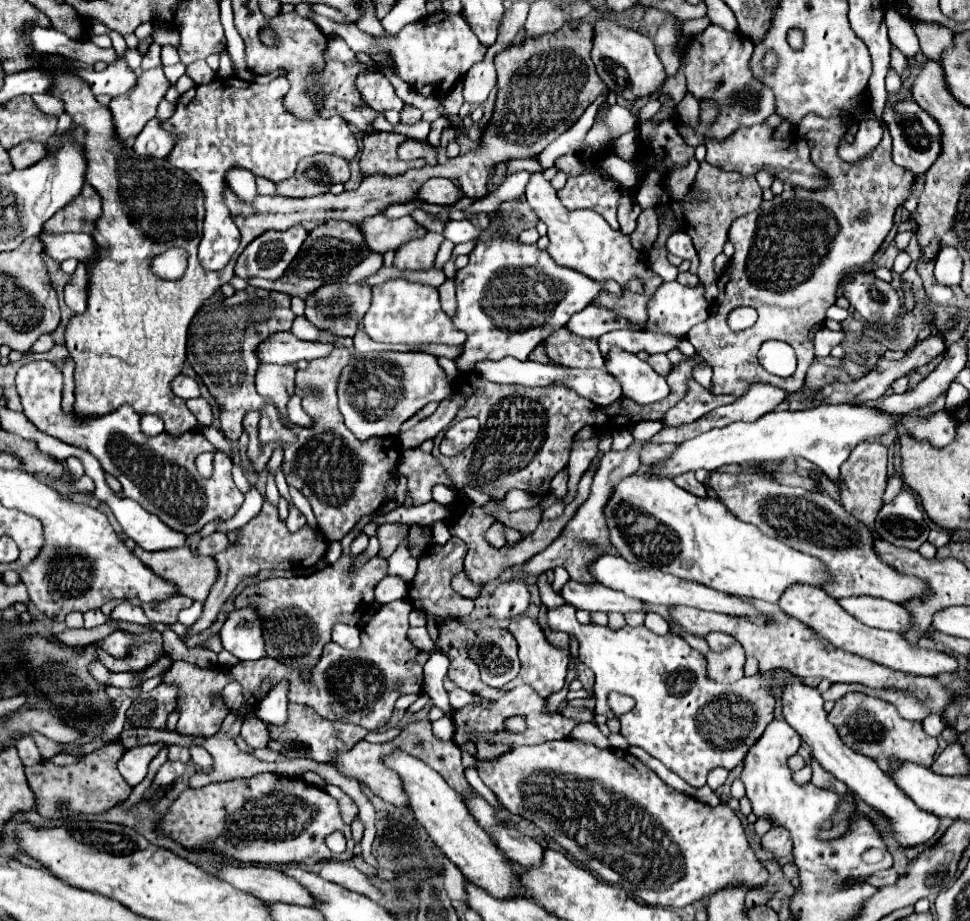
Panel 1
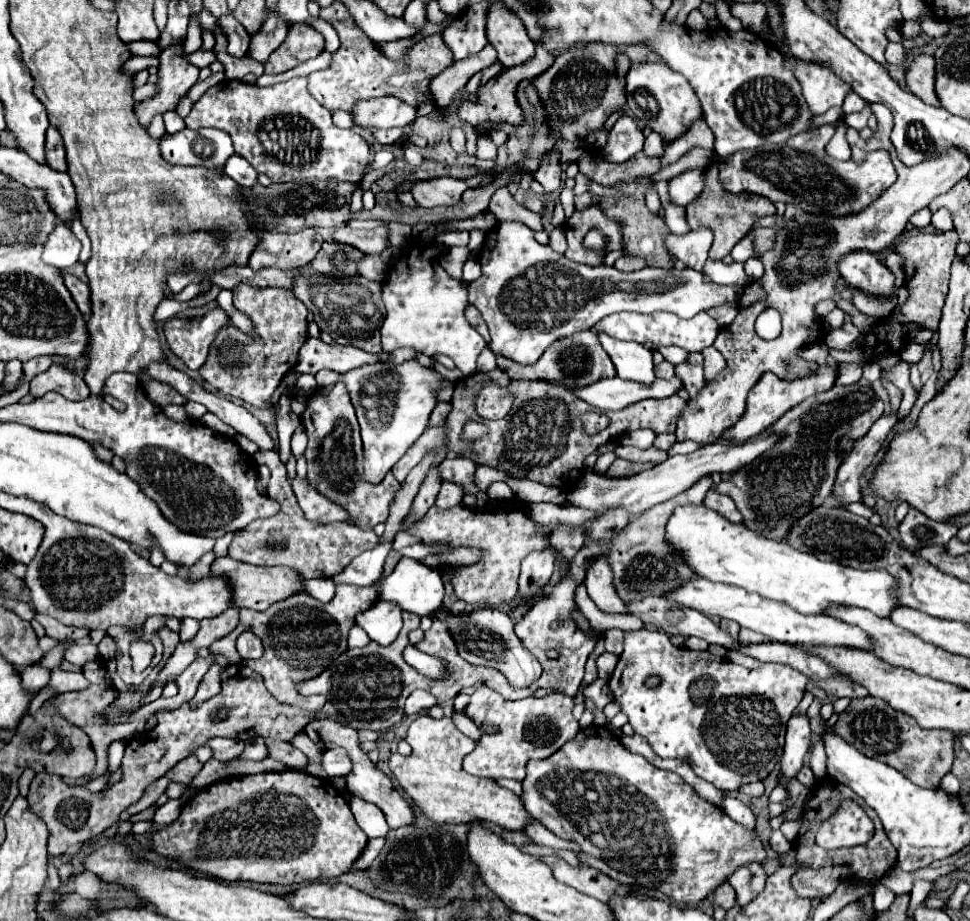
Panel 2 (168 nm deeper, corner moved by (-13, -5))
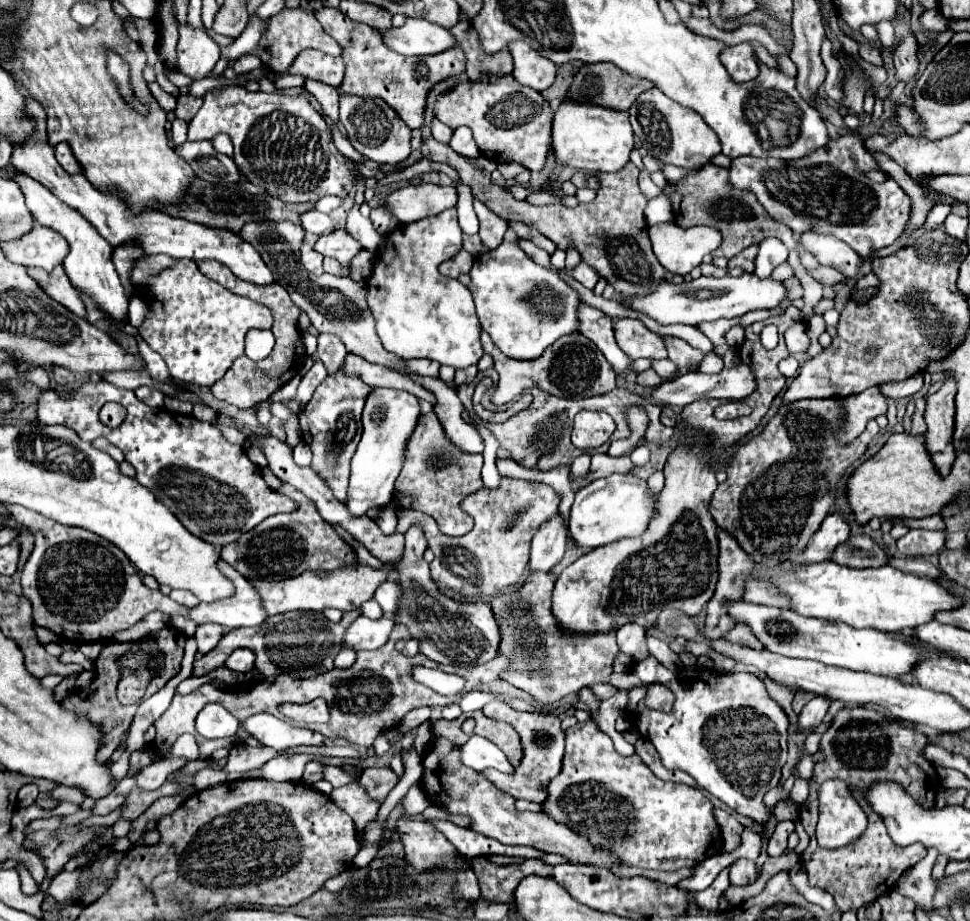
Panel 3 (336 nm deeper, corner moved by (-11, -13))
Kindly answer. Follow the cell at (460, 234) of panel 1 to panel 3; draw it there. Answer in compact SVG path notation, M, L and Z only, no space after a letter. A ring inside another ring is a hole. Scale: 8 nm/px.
M455 209L397 227L387 235L383 251L375 257L373 273L367 281L367 305L371 307L377 333L387 351L403 359L433 359L455 369L477 365L483 347L479 343L481 325L475 317L471 291L457 279L443 277L437 269L461 249L461 229Z

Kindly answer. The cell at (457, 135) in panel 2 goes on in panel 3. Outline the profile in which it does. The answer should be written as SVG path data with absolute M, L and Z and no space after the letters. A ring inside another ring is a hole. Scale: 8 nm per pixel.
M435 119L435 123L433 123L433 137L435 137L439 143L441 143L441 141L451 141L453 129L447 127L447 125L443 125L441 121Z

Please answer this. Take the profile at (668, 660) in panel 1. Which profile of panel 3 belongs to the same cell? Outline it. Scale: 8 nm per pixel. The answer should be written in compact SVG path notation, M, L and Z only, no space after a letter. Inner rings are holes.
M649 655L643 661L637 661L631 673L637 675L643 683L657 681L657 683L667 685L675 693L675 705L671 713L653 711L641 705L645 699L643 687L629 689L629 703L625 707L625 717L635 725L635 729L641 735L645 735L655 745L663 765L667 769L681 769L689 773L701 789L709 791L713 797L719 797L733 811L745 817L751 817L757 823L765 823L769 819L769 809L763 803L763 795L769 789L777 787L779 783L781 767L787 761L787 729L789 729L789 717L781 709L781 705L769 697L765 681L753 673L715 673L715 671L703 671L701 679L685 681L683 675L667 669L653 655ZM739 721L769 721L767 725L771 729L761 731L761 733L739 735Z

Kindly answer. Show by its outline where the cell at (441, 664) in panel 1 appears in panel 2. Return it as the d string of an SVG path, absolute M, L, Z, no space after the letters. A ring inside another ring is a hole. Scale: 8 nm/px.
M459 711L453 713L453 721L469 739L473 739L477 743L477 737L481 737L481 731L477 729L477 725L473 725L473 721L469 721L465 715L459 715Z

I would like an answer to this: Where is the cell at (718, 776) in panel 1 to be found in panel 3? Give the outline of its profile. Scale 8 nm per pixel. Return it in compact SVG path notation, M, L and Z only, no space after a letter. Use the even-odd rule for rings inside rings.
M775 787L768 791L764 796L764 802L768 808L773 808L778 802L784 800L789 797L790 793L787 793L781 787Z

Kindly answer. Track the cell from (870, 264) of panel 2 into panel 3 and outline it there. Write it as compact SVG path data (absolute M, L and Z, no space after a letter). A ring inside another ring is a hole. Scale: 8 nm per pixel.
M805 233L801 235L803 247L817 257L821 265L833 267L839 273L843 273L849 281L859 279L861 271L861 257L855 253L847 243L831 237L831 235L819 235L819 233Z

